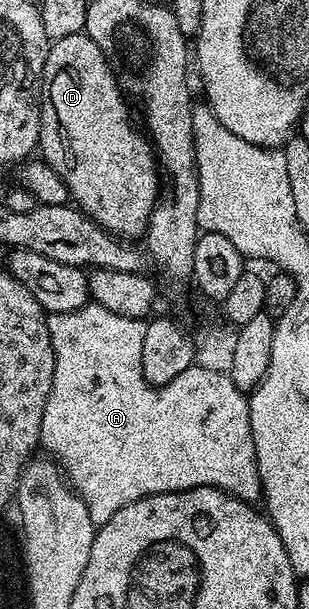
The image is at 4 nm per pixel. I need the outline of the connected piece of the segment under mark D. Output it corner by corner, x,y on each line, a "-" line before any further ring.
87,33
55,40
44,62
40,96
39,154
66,181
71,202
109,234
124,241
139,240
148,229
156,201
160,198
162,176
155,150
143,130
135,131
128,120
128,107
107,57

